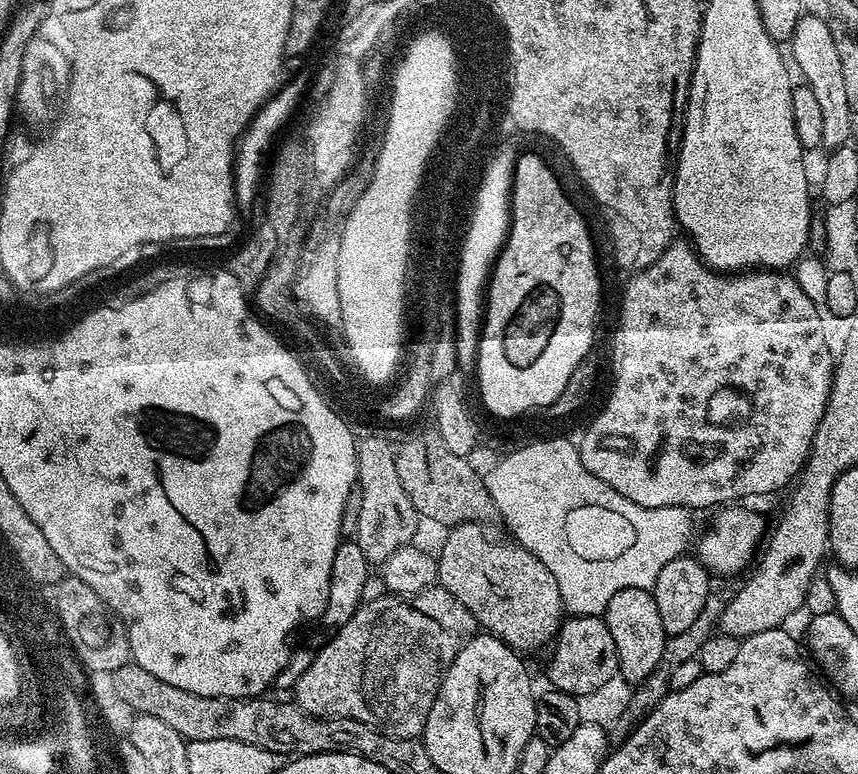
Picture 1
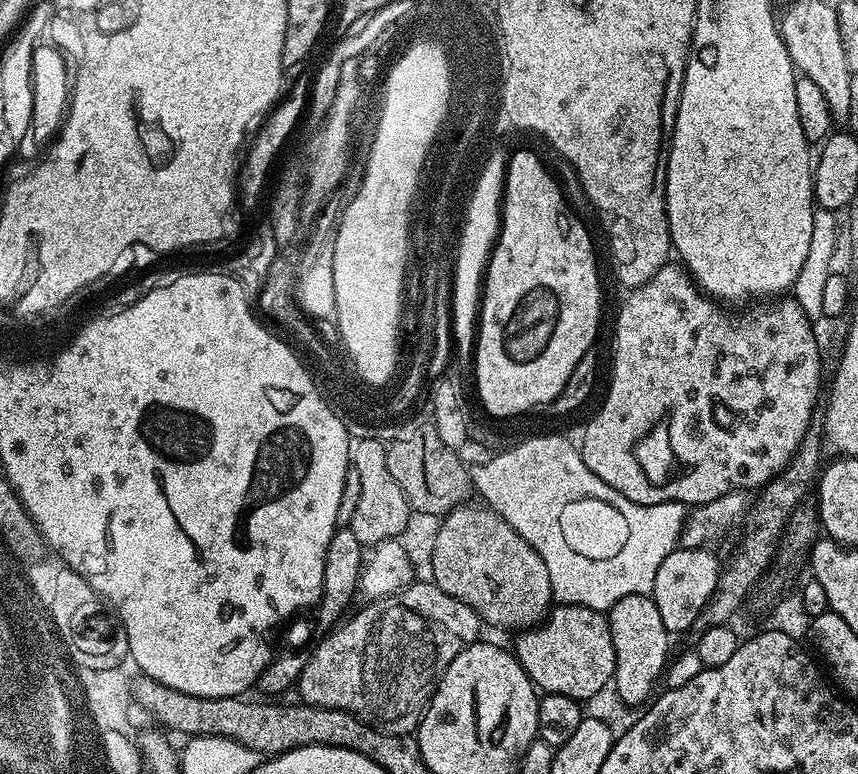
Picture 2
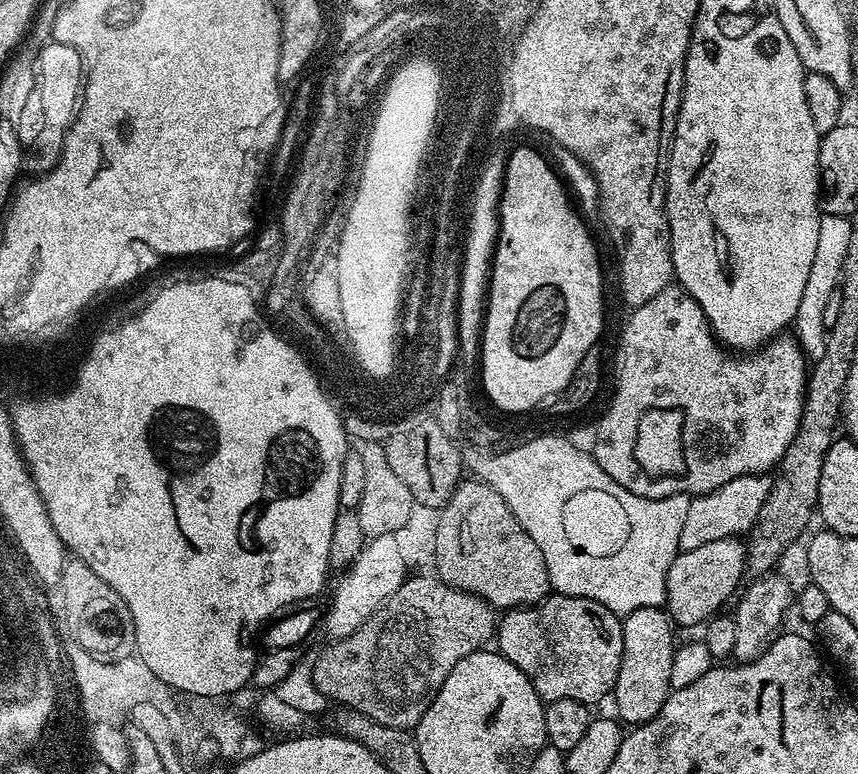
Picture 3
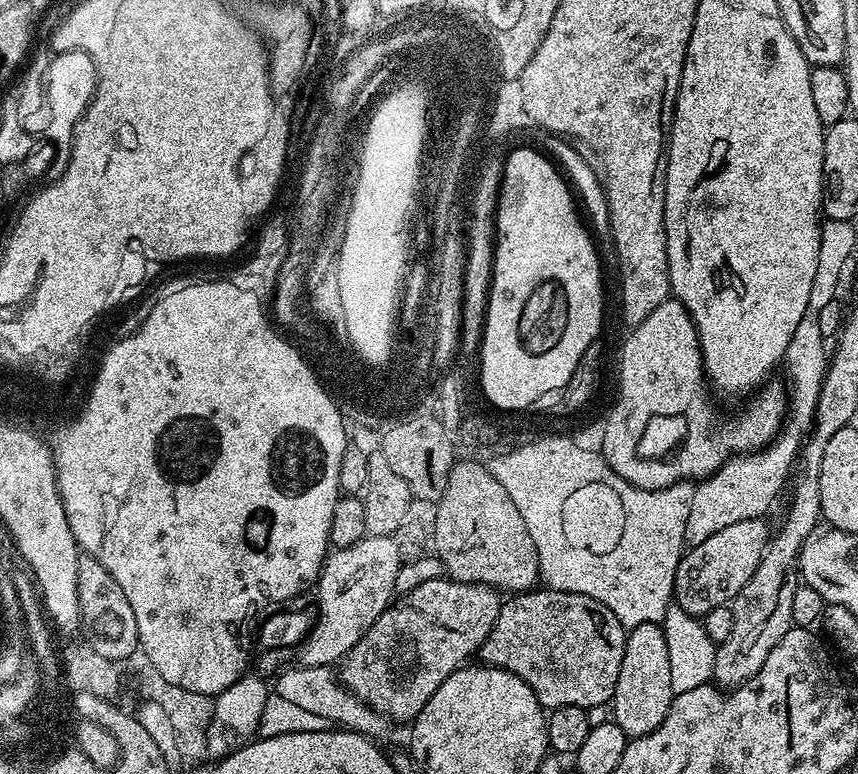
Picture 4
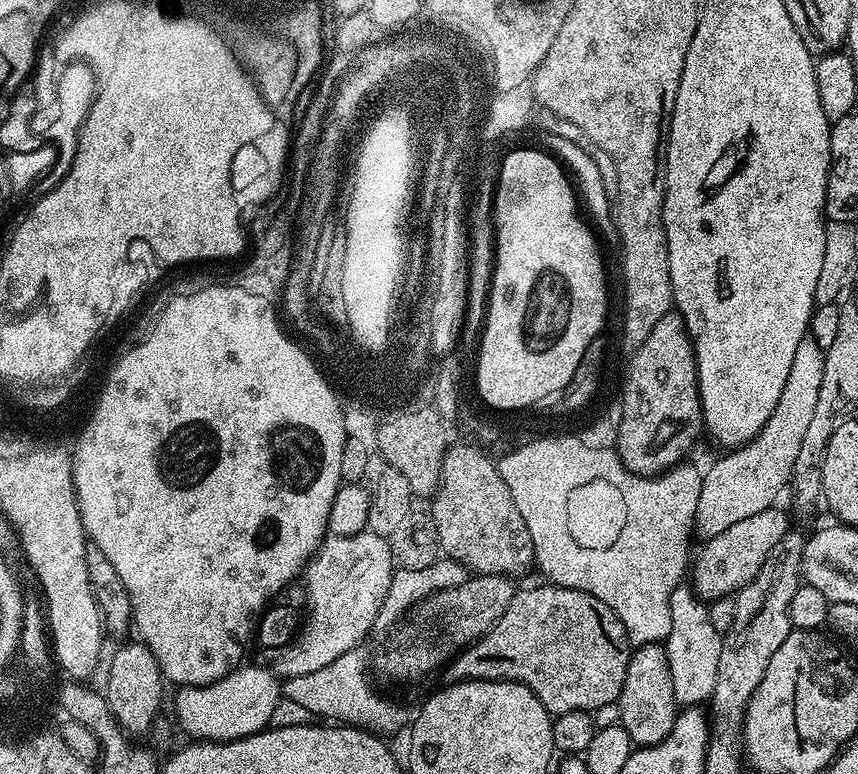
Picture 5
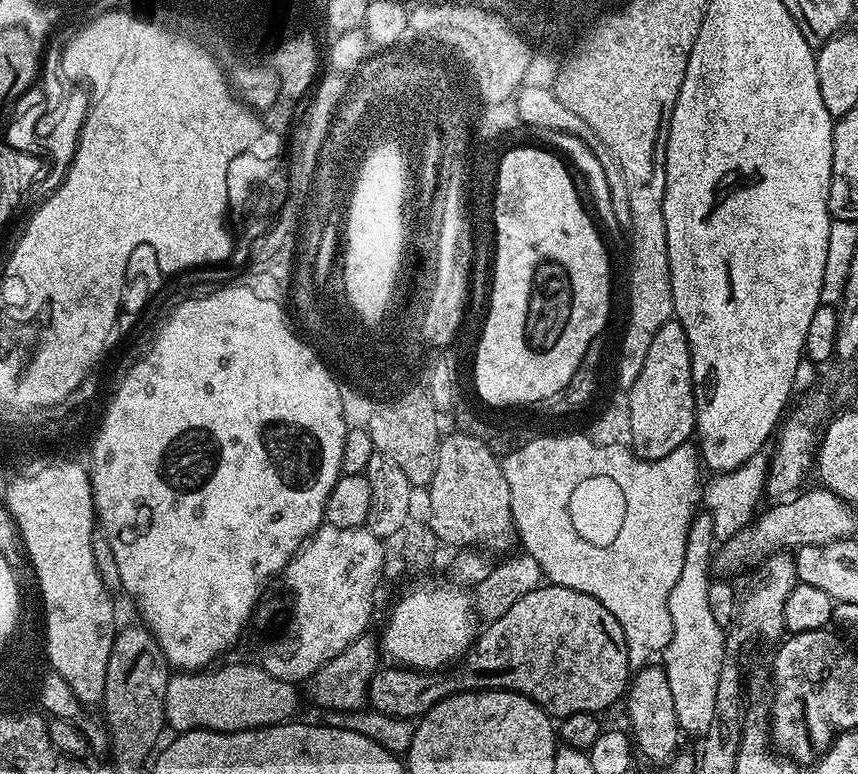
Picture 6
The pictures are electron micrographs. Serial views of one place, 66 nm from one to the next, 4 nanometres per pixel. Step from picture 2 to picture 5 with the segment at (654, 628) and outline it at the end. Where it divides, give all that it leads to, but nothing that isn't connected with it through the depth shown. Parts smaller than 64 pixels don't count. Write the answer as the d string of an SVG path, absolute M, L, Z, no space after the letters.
M663 643L641 644L629 655L626 682L622 682L618 701L619 708L618 723L626 730L626 734L630 734L633 745L656 744L668 737L678 715L678 703Z

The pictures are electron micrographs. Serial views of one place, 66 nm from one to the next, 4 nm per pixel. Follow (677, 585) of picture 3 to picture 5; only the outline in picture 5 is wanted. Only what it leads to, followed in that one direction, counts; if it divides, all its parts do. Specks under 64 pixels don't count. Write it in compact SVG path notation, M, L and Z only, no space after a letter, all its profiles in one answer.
M773 506L762 510L762 514L753 514L743 522L737 522L722 534L709 536L703 541L700 553L695 553L690 564L690 587L696 596L704 602L721 600L724 596L732 596L751 582L762 570L762 562L766 562L766 554L774 550L778 538L782 538L790 530L788 516L780 509Z

